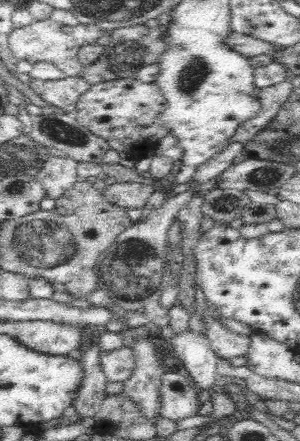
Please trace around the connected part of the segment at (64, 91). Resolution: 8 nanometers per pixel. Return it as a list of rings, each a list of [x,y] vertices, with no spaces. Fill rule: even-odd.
[[[29,76],[28,85],[35,96],[69,114],[73,114],[76,110],[76,100],[90,87],[90,84],[80,76],[62,76],[54,81],[44,81]]]

